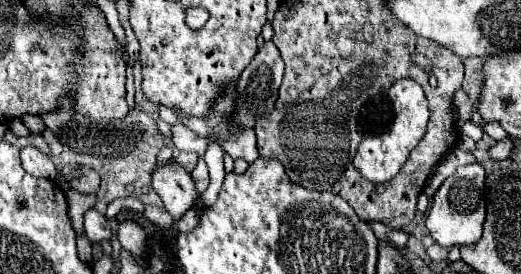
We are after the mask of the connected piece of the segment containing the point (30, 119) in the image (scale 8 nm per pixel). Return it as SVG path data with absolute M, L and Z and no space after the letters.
M26 114L26 116L22 116L22 120L24 120L24 124L30 128L30 132L32 132L32 134L42 134L42 132L46 130L46 126L44 126L44 122L42 122L42 118L40 118L40 116Z

